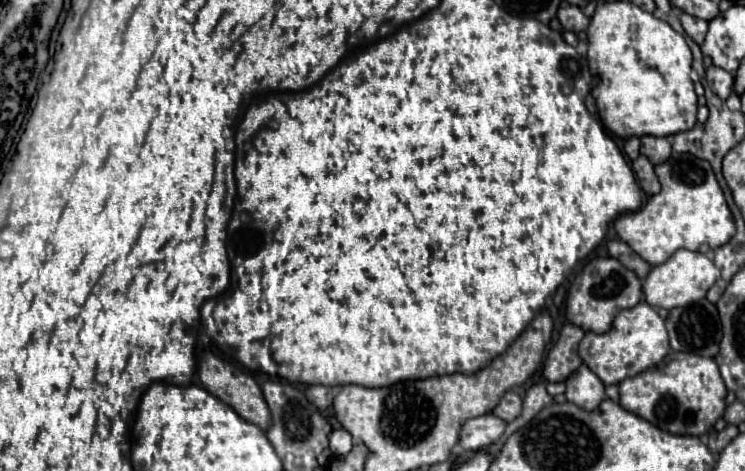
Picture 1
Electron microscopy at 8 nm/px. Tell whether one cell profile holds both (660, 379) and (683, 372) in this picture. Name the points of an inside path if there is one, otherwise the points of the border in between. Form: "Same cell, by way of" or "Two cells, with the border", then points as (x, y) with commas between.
Same cell, by way of (676, 384)

